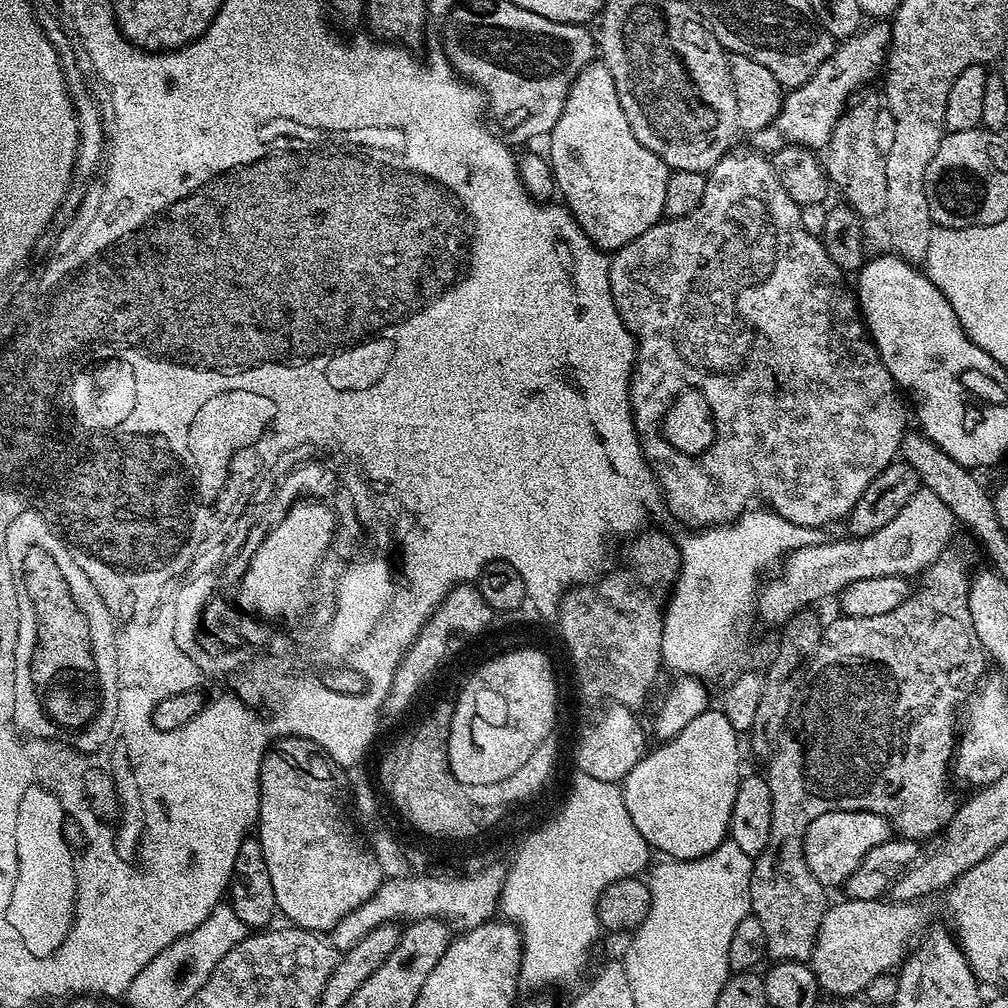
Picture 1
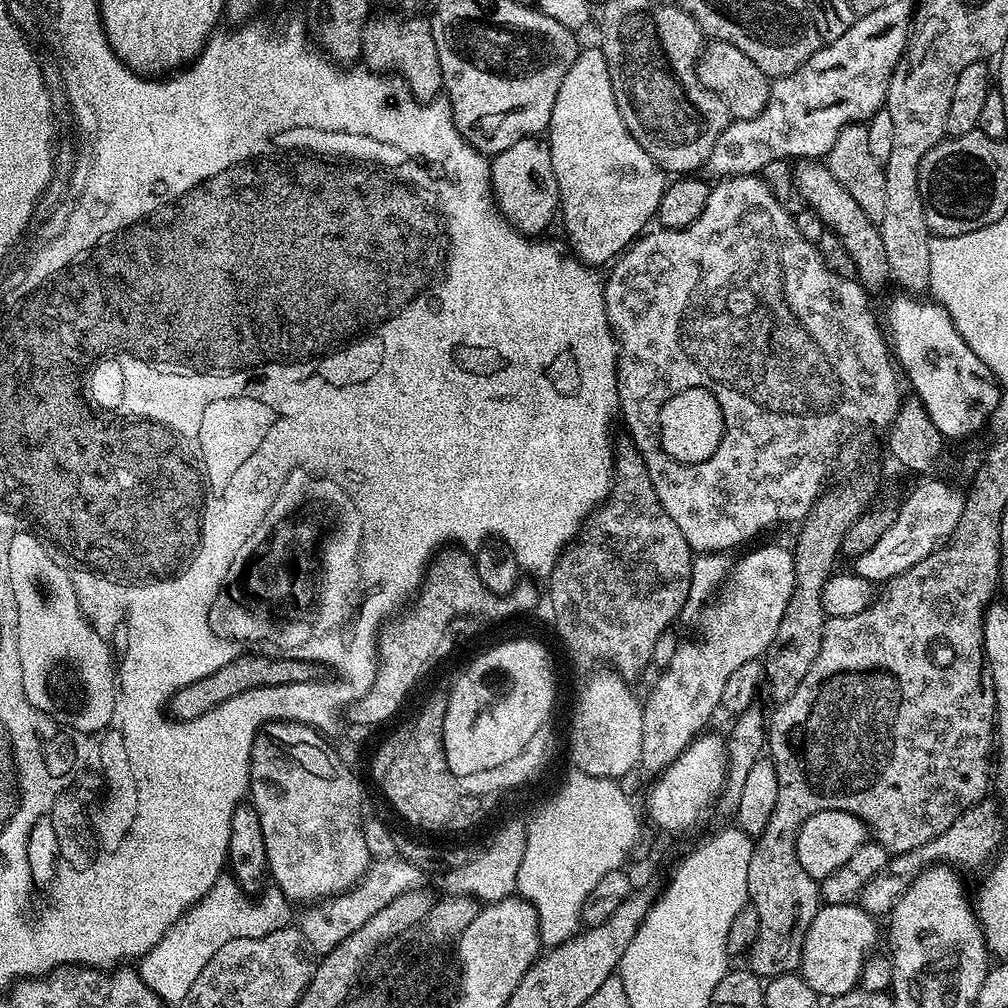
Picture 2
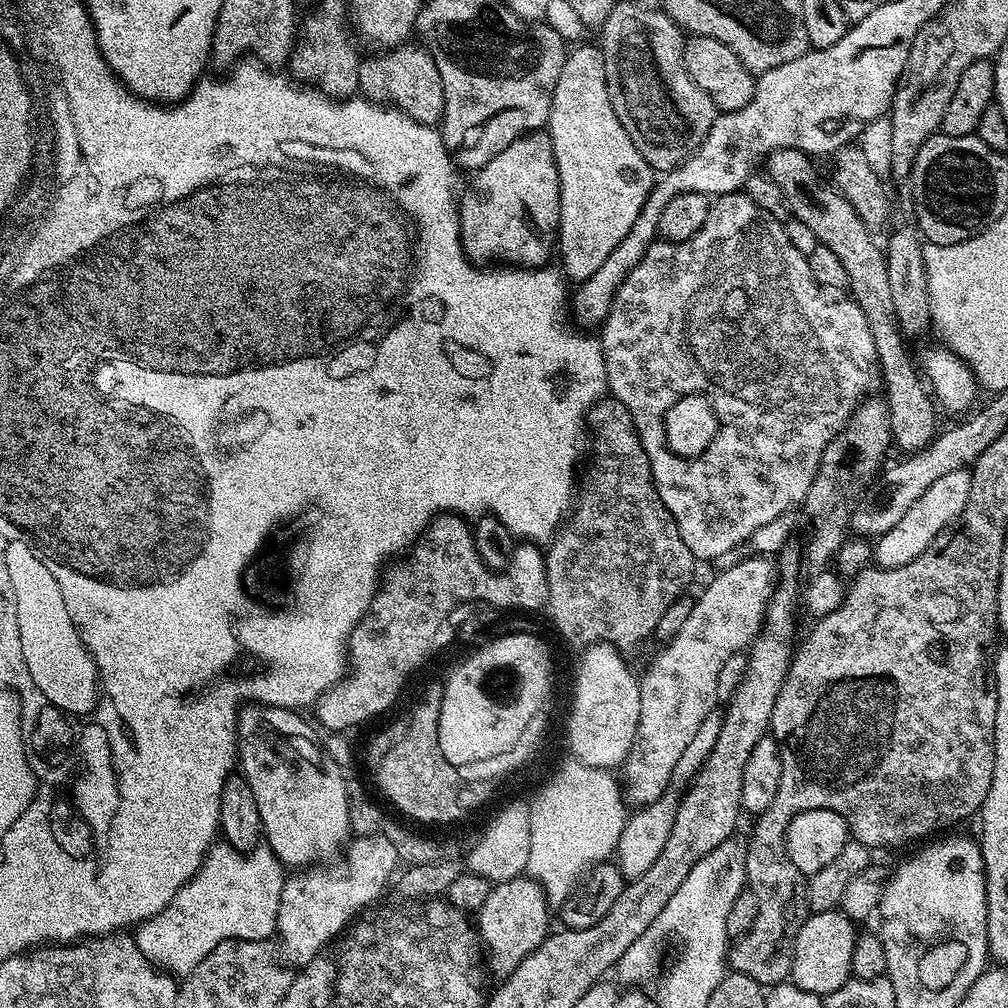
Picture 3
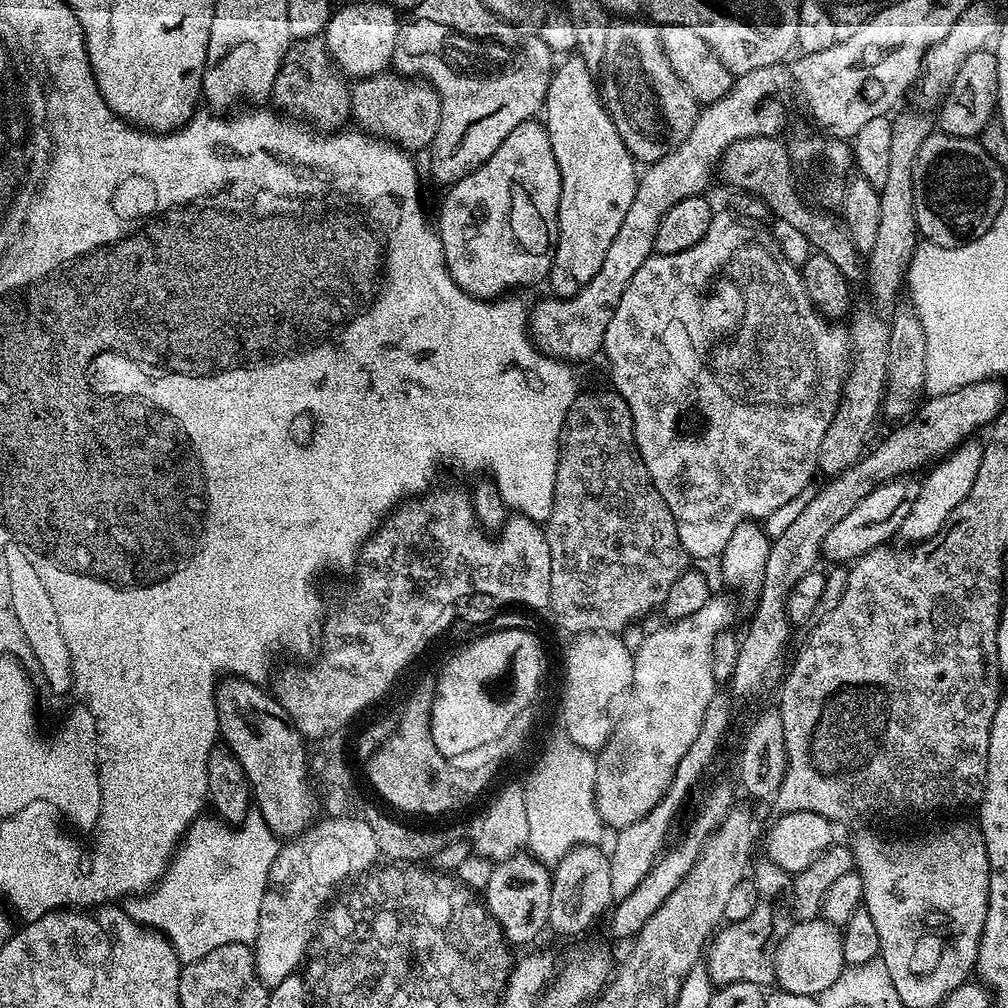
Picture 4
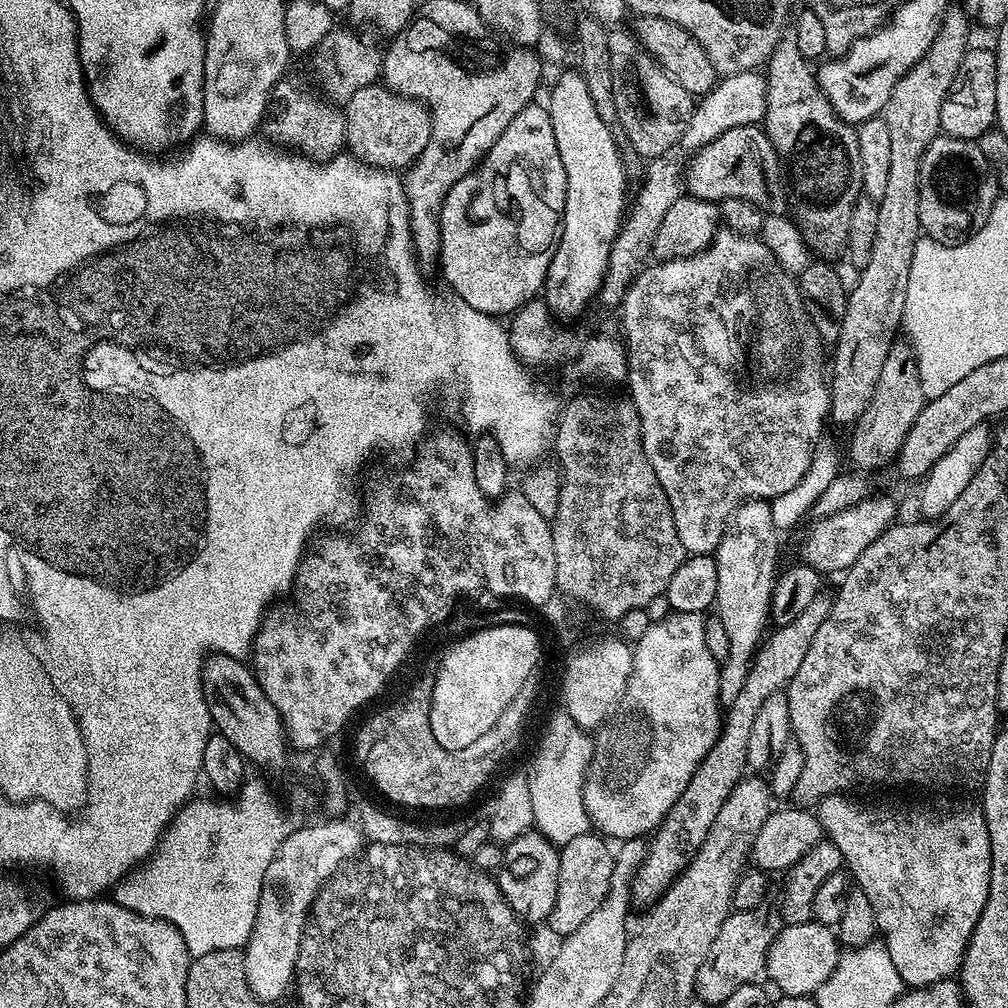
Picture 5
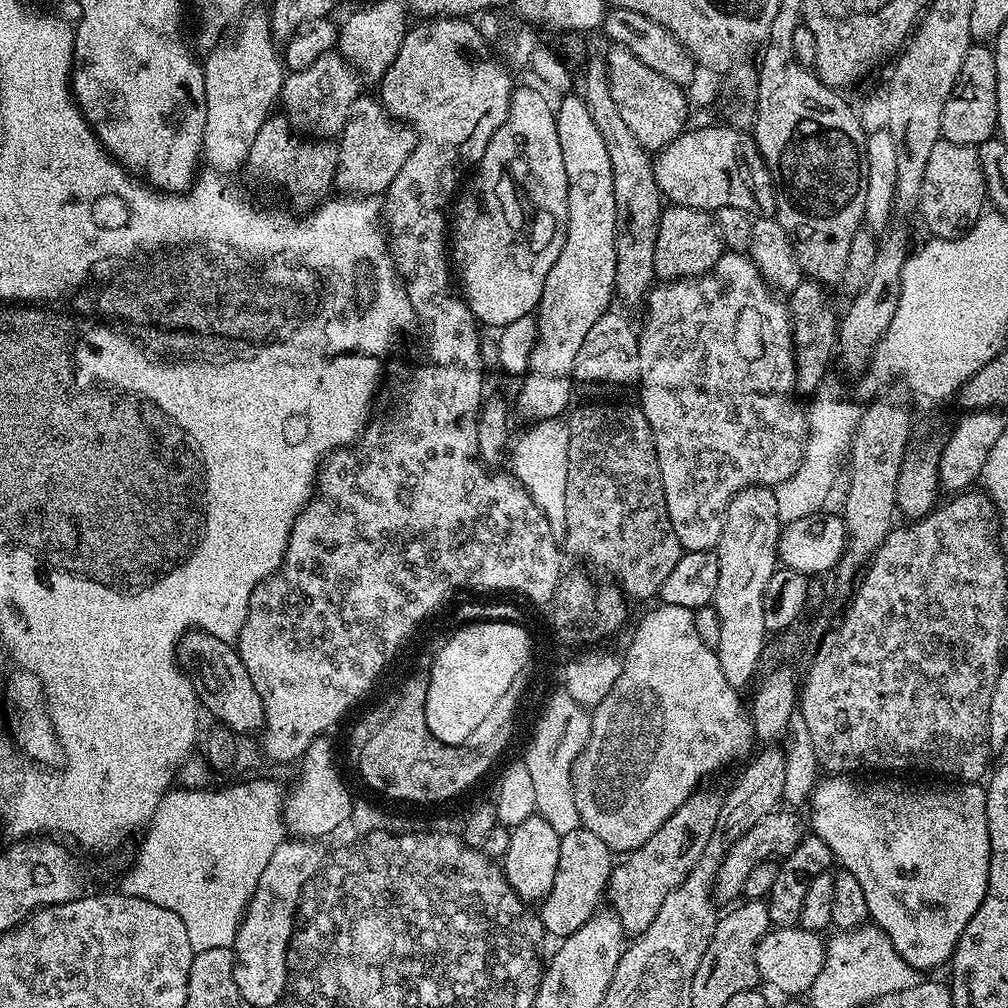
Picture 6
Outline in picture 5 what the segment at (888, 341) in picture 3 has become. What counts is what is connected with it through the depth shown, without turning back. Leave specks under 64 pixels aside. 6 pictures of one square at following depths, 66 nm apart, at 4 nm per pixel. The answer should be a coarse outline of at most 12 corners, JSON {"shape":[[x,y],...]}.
{"shape":[[734,126],[683,169],[686,192],[789,211],[763,127]]}

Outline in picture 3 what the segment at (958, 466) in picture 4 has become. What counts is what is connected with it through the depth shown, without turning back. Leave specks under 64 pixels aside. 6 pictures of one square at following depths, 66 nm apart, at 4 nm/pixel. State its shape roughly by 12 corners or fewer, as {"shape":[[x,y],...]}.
{"shape":[[950,470],[875,541],[875,563],[906,566],[962,514],[972,473]]}

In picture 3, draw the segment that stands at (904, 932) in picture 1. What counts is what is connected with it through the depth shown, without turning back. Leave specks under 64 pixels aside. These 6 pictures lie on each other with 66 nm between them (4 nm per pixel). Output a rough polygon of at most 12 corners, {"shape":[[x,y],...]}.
{"shape":[[812,912],[792,943],[791,983],[825,997],[852,976],[857,925]]}

